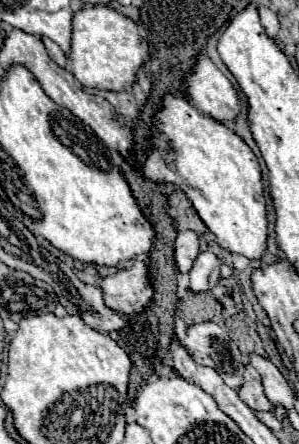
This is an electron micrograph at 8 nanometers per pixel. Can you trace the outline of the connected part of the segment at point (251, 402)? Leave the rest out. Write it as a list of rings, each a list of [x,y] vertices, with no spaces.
[[[247,366],[245,372],[245,386],[239,390],[241,398],[245,398],[245,404],[253,410],[269,410],[269,400],[263,392],[263,382],[261,376],[255,372],[253,366]]]

